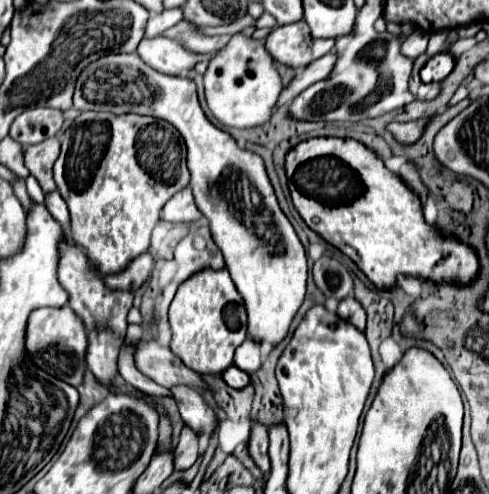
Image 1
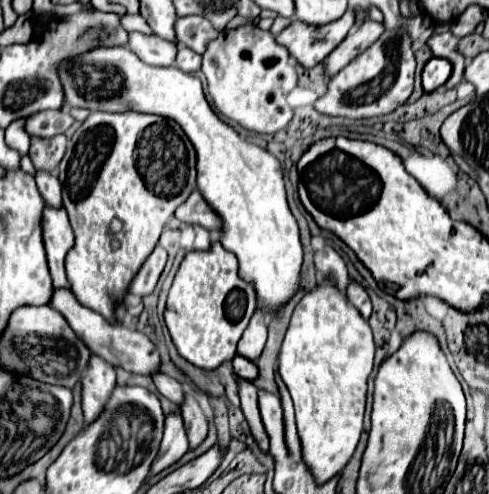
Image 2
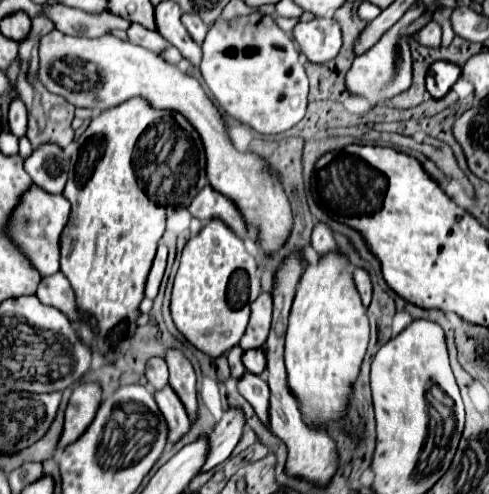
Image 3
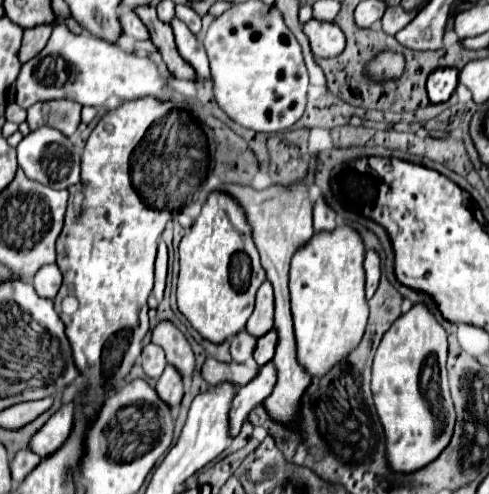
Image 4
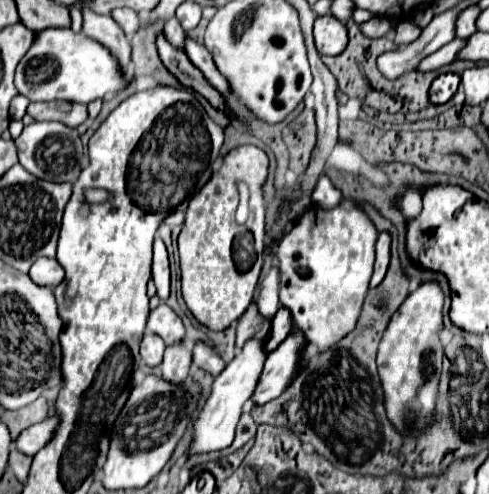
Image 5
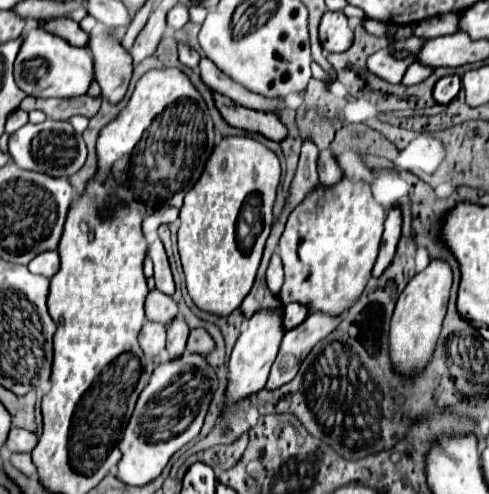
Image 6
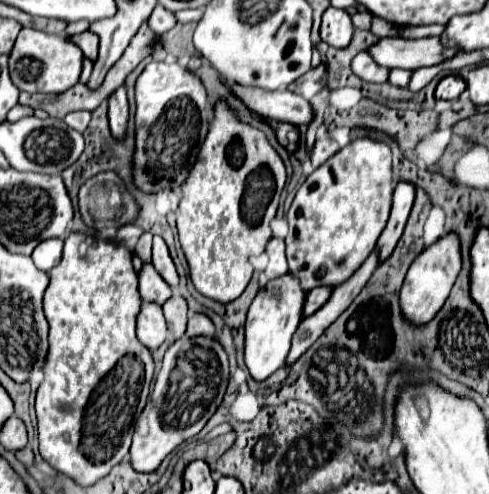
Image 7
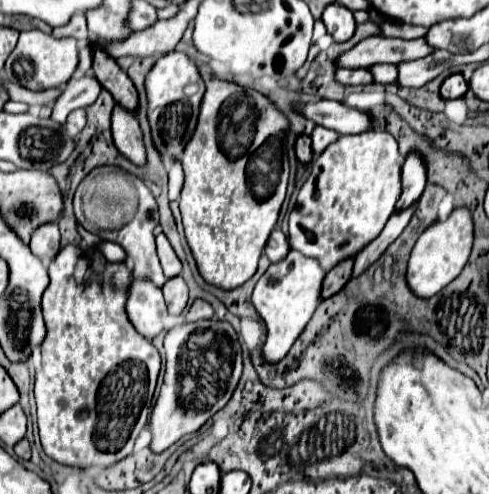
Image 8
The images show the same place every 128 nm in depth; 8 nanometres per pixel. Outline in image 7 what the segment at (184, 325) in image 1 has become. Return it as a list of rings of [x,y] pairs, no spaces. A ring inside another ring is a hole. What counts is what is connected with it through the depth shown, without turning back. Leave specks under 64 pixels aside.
[[[220,102],[214,112],[212,126],[204,144],[200,146],[198,160],[182,184],[182,202],[178,206],[178,240],[190,268],[194,288],[220,304],[236,300],[252,280],[252,258],[260,256],[272,236],[270,220],[276,214],[278,198],[286,182],[286,168],[282,158],[266,140],[264,132],[238,124],[232,110]],[[266,168],[274,180],[274,196],[266,208],[260,224],[248,224],[240,212],[240,200],[246,180],[252,172]]]

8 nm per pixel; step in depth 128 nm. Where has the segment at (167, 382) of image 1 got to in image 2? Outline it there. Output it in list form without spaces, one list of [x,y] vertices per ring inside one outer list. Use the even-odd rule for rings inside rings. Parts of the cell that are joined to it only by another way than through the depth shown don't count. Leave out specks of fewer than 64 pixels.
[[[54,290],[50,306],[56,308],[62,316],[66,316],[68,324],[72,326],[74,332],[78,332],[78,336],[84,340],[84,344],[90,348],[90,352],[102,356],[106,362],[120,366],[128,372],[142,374],[142,376],[152,376],[152,374],[160,372],[160,364],[162,364],[160,352],[156,350],[154,342],[146,334],[142,334],[138,330],[130,330],[124,324],[112,324],[112,322],[104,320],[104,316],[100,316],[98,312],[82,306],[70,290]]]

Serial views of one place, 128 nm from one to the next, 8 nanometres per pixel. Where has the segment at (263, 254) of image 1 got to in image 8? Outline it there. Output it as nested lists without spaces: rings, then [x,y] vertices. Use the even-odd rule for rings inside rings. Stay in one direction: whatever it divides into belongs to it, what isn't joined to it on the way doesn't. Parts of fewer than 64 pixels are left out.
[[[28,30],[20,34],[16,48],[8,56],[2,78],[8,82],[18,82],[28,90],[48,90],[68,84],[76,66],[78,66],[78,48],[74,38],[58,40],[52,34],[44,34],[40,30]]]

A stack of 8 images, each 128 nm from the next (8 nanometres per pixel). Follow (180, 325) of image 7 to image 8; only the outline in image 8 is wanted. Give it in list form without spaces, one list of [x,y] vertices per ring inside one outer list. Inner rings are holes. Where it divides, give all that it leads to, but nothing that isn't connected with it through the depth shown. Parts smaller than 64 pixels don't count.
[[[182,276],[170,278],[166,282],[166,286],[162,288],[162,292],[164,292],[168,312],[172,316],[180,316],[182,310],[186,308],[186,304],[188,304],[188,288],[186,288],[186,282],[182,280]]]

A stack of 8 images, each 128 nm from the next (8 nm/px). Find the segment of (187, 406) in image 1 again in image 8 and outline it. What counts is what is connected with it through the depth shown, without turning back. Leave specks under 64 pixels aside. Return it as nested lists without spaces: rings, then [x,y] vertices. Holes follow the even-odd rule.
[[[132,280],[126,312],[132,326],[148,340],[156,338],[164,330],[164,322],[160,320],[168,316],[162,290],[156,288],[152,282],[142,280]]]

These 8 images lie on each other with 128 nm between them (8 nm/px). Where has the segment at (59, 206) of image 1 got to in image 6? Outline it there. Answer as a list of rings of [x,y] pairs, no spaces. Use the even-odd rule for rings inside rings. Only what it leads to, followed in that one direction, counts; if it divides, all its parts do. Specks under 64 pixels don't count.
[[[44,120],[42,124],[26,124],[10,136],[8,148],[10,156],[20,168],[54,178],[68,178],[76,174],[86,162],[86,144],[82,140],[82,134],[78,134],[70,122]]]

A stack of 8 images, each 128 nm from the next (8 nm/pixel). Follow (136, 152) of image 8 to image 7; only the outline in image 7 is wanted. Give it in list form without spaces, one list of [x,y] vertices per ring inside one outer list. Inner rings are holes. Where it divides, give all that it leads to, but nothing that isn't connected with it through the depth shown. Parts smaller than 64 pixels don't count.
[[[118,88],[108,98],[108,118],[110,118],[110,130],[116,138],[124,138],[126,122],[128,122],[128,100],[126,100],[126,88]]]

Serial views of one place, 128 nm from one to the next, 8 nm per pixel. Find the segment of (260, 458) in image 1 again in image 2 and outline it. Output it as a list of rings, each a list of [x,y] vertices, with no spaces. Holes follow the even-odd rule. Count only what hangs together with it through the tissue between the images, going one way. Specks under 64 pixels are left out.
[[[242,378],[238,380],[238,386],[240,386],[240,400],[242,400],[242,412],[246,416],[246,422],[250,424],[250,430],[252,430],[254,440],[260,446],[260,450],[266,452],[268,436],[266,436],[266,430],[264,430],[264,424],[260,418],[260,410],[258,410],[258,390],[252,382],[246,382]]]

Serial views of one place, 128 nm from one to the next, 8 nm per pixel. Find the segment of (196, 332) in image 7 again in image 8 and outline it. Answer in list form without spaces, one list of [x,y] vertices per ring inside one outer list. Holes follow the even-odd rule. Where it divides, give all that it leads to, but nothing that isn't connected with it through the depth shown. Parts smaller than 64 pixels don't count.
[[[196,300],[186,314],[186,322],[198,322],[198,320],[210,320],[210,318],[214,318],[214,310],[204,300]]]

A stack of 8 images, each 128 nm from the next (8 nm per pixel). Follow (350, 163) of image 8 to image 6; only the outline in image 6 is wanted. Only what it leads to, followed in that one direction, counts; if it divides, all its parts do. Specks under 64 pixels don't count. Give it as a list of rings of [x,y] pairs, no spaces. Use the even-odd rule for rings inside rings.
[[[342,178],[332,188],[318,186],[310,192],[290,214],[278,244],[278,254],[284,264],[284,286],[278,294],[280,302],[304,304],[308,314],[346,314],[364,292],[372,274],[384,220],[386,212],[374,200],[366,182]]]

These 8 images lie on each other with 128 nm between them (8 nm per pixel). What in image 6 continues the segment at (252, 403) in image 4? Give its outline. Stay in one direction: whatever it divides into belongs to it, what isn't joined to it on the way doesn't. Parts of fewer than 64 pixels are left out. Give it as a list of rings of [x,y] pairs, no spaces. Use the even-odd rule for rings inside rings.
[[[312,314],[300,326],[288,330],[280,344],[280,352],[272,364],[266,390],[276,390],[288,384],[296,374],[308,352],[328,336],[342,318],[328,316],[328,314]]]

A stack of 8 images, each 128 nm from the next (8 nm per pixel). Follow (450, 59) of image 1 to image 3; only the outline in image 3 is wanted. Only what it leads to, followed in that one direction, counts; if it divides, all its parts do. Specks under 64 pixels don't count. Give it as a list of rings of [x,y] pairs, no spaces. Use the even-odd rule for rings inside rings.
[[[434,62],[426,74],[426,90],[432,98],[442,98],[458,80],[460,68],[452,62]]]

